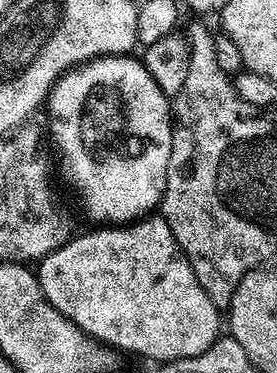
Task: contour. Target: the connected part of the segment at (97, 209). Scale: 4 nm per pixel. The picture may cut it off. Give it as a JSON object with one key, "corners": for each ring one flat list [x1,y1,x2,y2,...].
{"corners":[[102,55,96,59,88,59,85,63,79,63,70,67,49,90,47,108,49,107,49,127,47,123,47,135,53,138,53,147,61,158,61,171,65,174,67,182,73,186,75,194,81,198,81,207,94,219,97,225,128,225,142,217,148,216,152,209,160,208,161,198,165,192,167,181,167,161,171,161,171,141,173,140,173,120,171,118,170,96,155,85,151,73,147,73,144,62,140,58,133,59,129,55]]}

